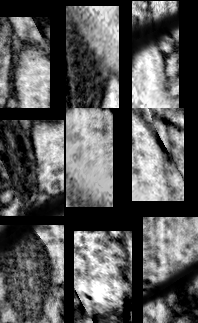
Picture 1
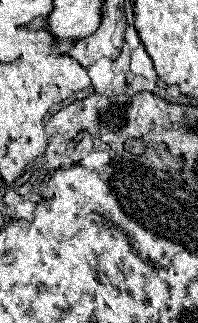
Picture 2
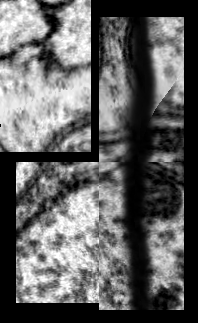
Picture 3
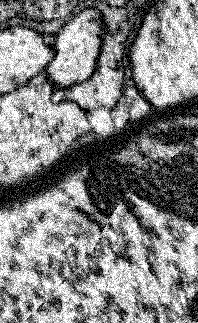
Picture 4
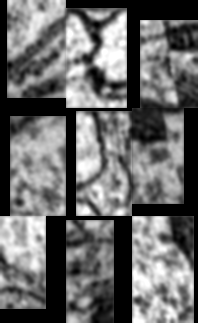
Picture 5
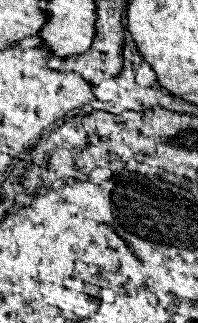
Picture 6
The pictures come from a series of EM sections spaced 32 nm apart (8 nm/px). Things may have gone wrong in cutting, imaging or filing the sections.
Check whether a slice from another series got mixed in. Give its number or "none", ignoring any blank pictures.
1

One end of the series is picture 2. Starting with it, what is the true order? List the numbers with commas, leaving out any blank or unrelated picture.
2, 4, 6, 3, 5

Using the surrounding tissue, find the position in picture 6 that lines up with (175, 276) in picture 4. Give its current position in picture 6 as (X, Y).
(170, 301)

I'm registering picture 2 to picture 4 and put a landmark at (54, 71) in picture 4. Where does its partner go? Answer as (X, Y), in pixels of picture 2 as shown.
(49, 25)

